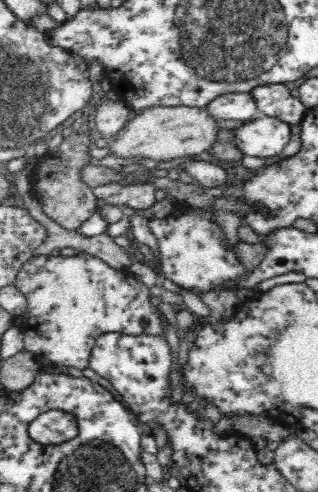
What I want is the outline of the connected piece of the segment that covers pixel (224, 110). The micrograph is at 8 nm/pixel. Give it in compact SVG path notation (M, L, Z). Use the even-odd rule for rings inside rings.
M229 93L210 102L206 109L216 120L249 120L257 105L250 93Z

